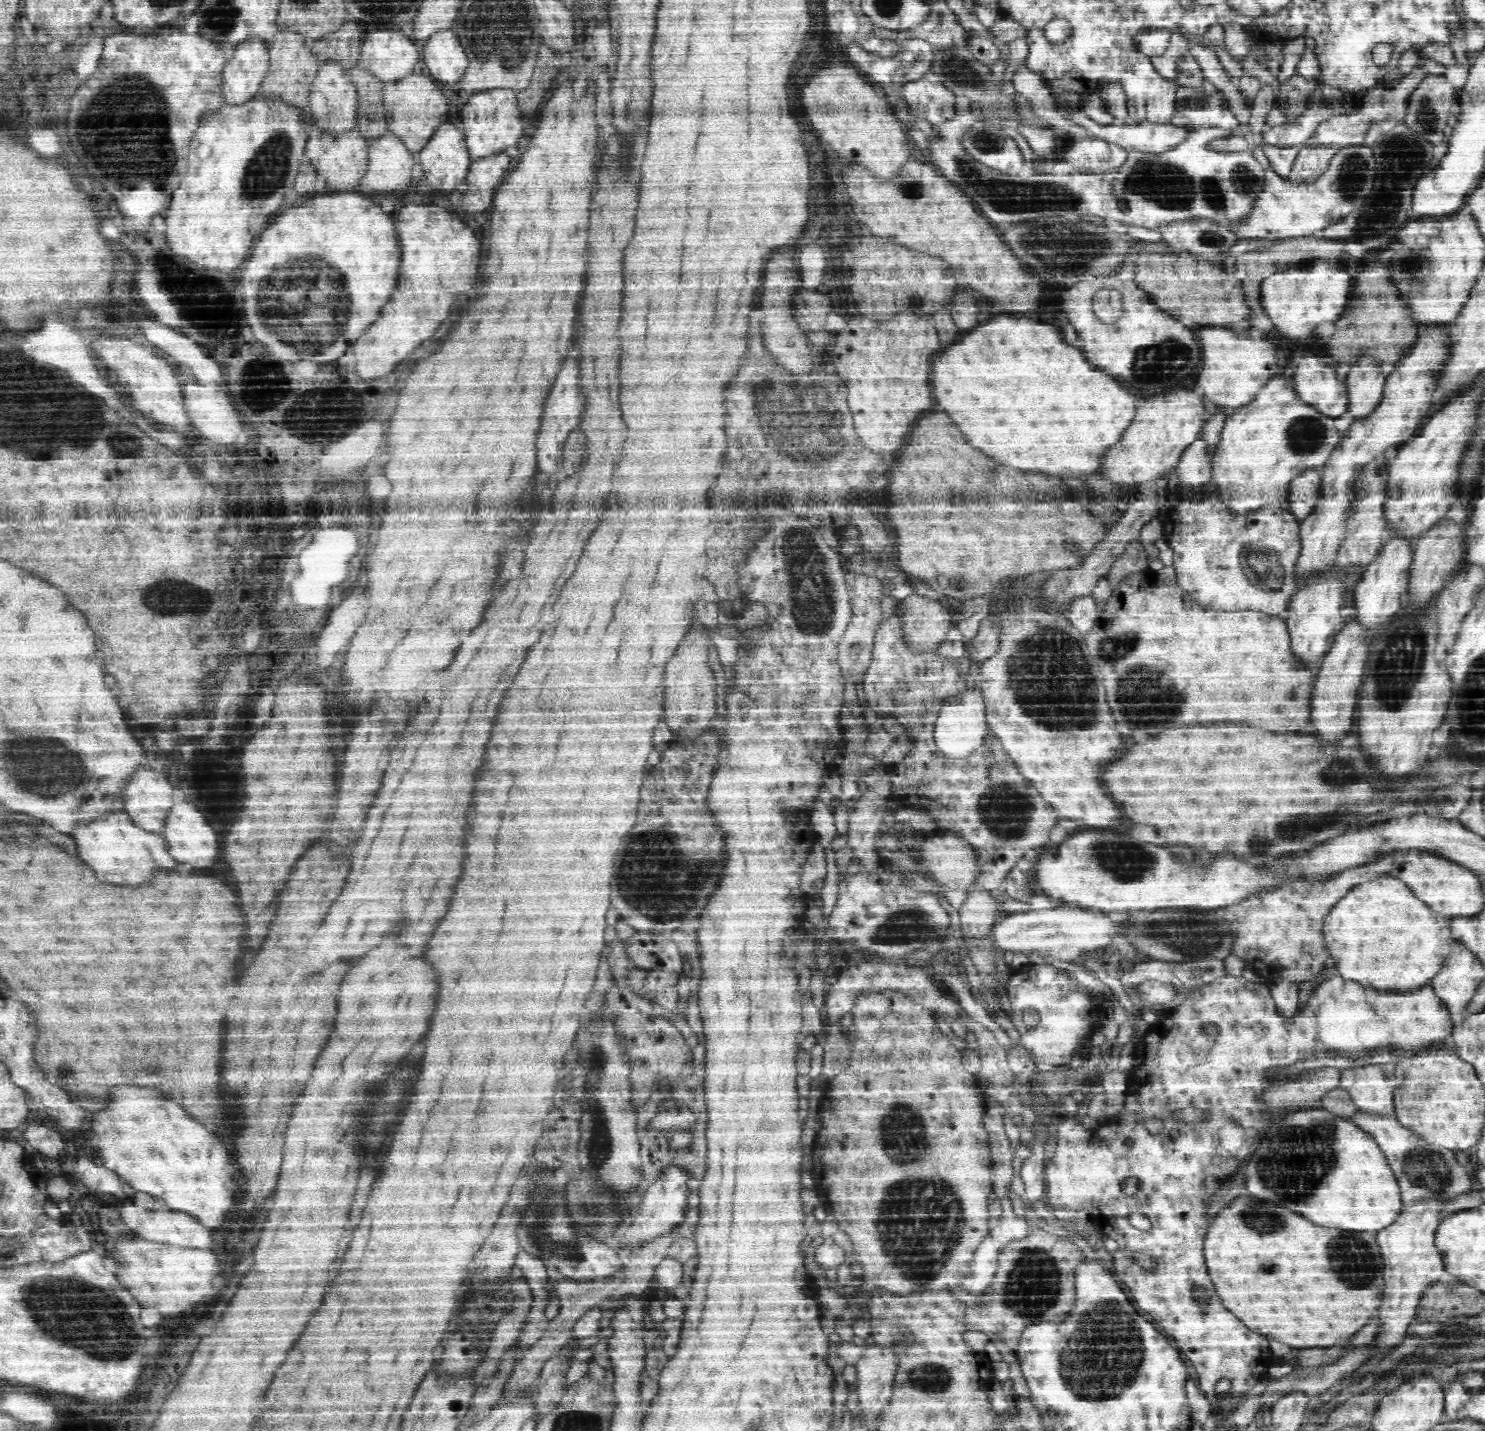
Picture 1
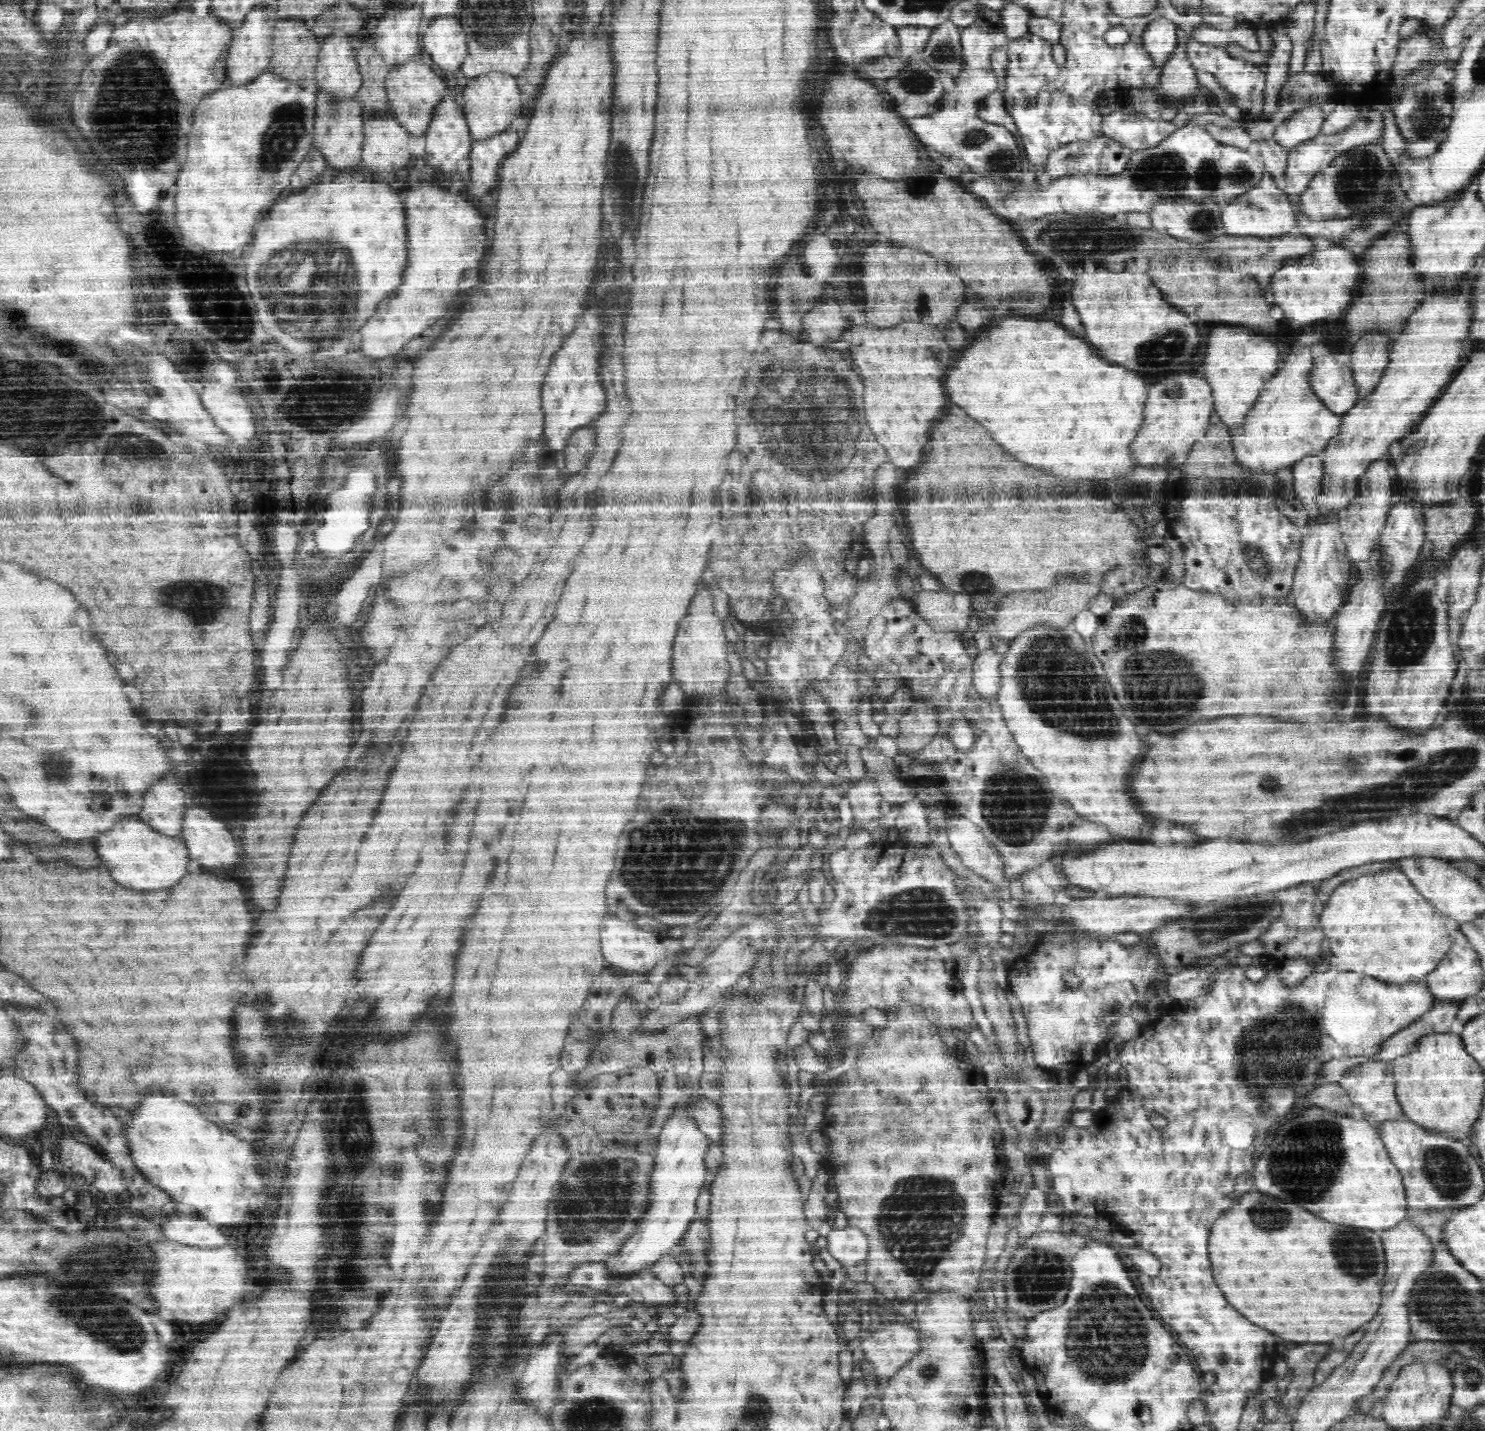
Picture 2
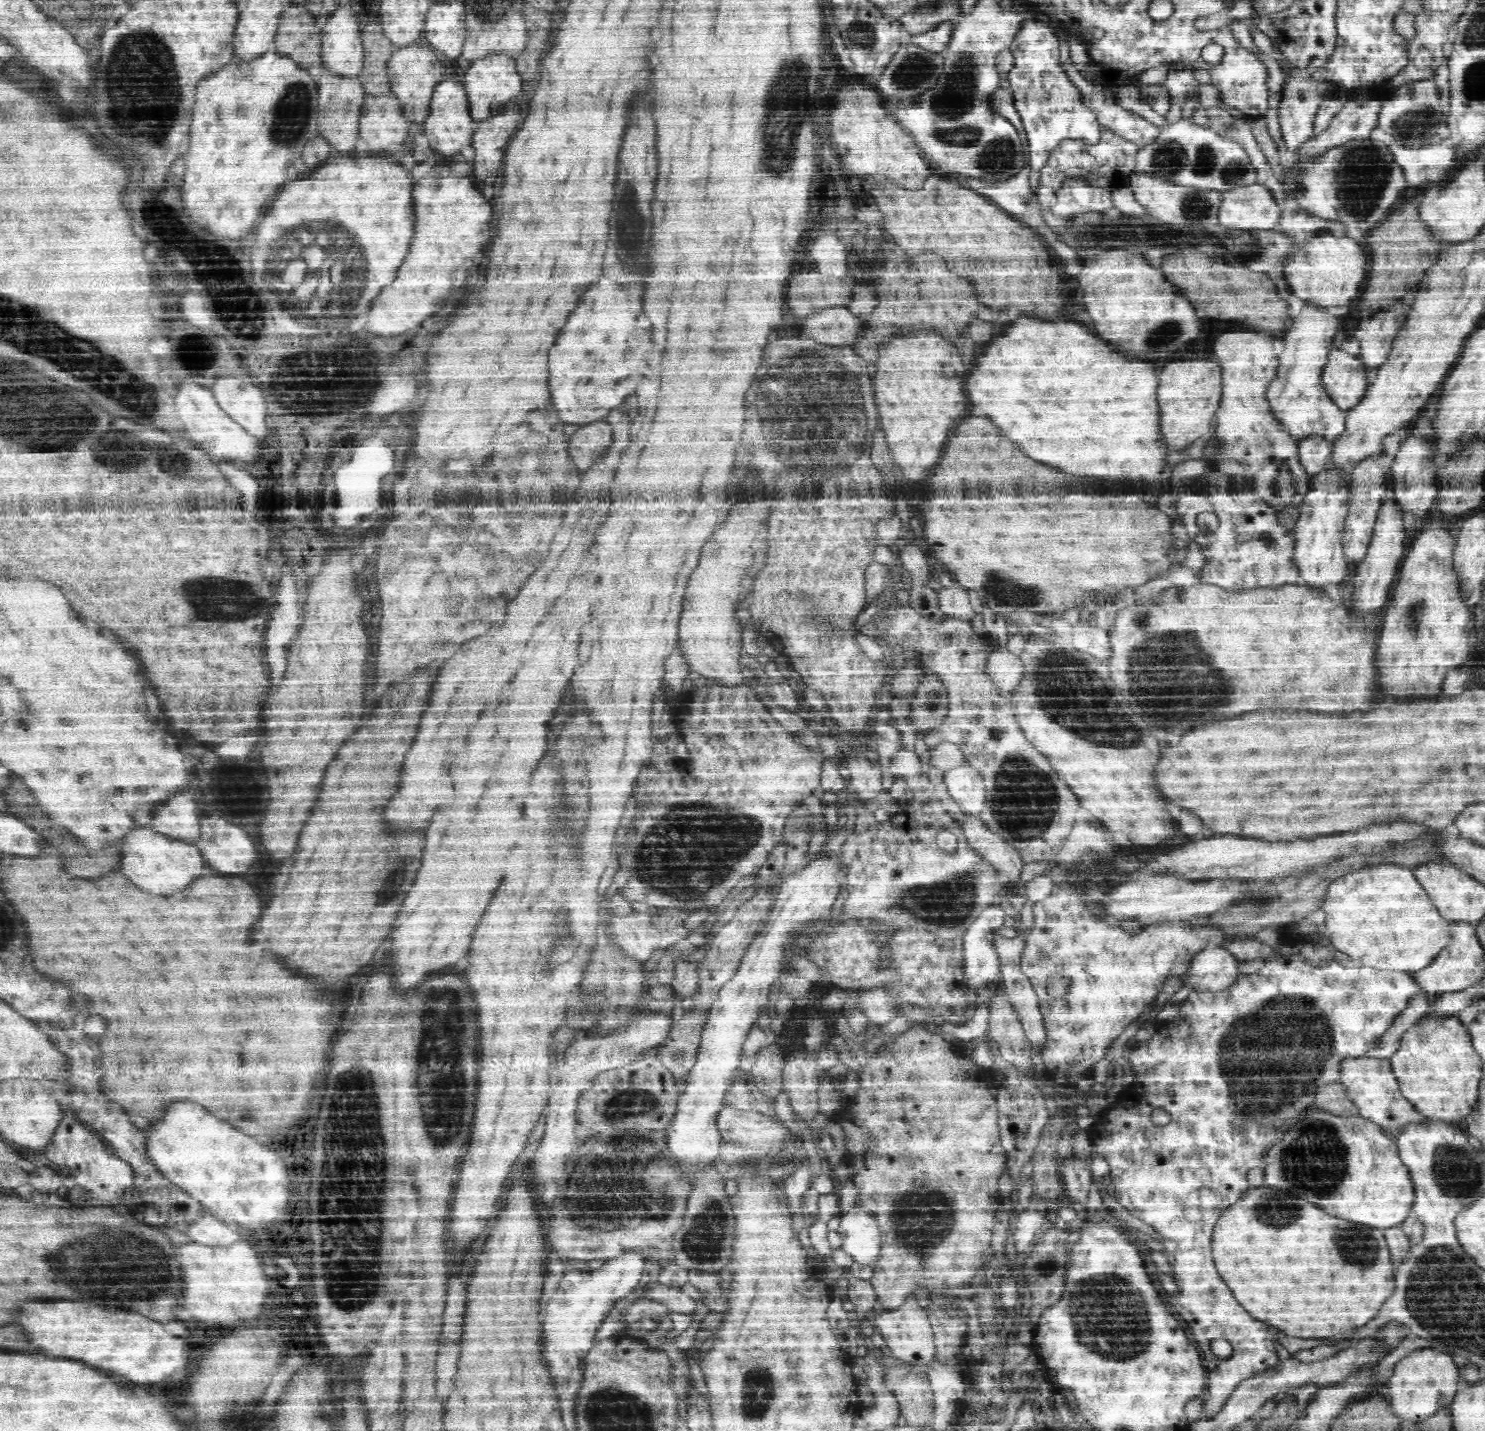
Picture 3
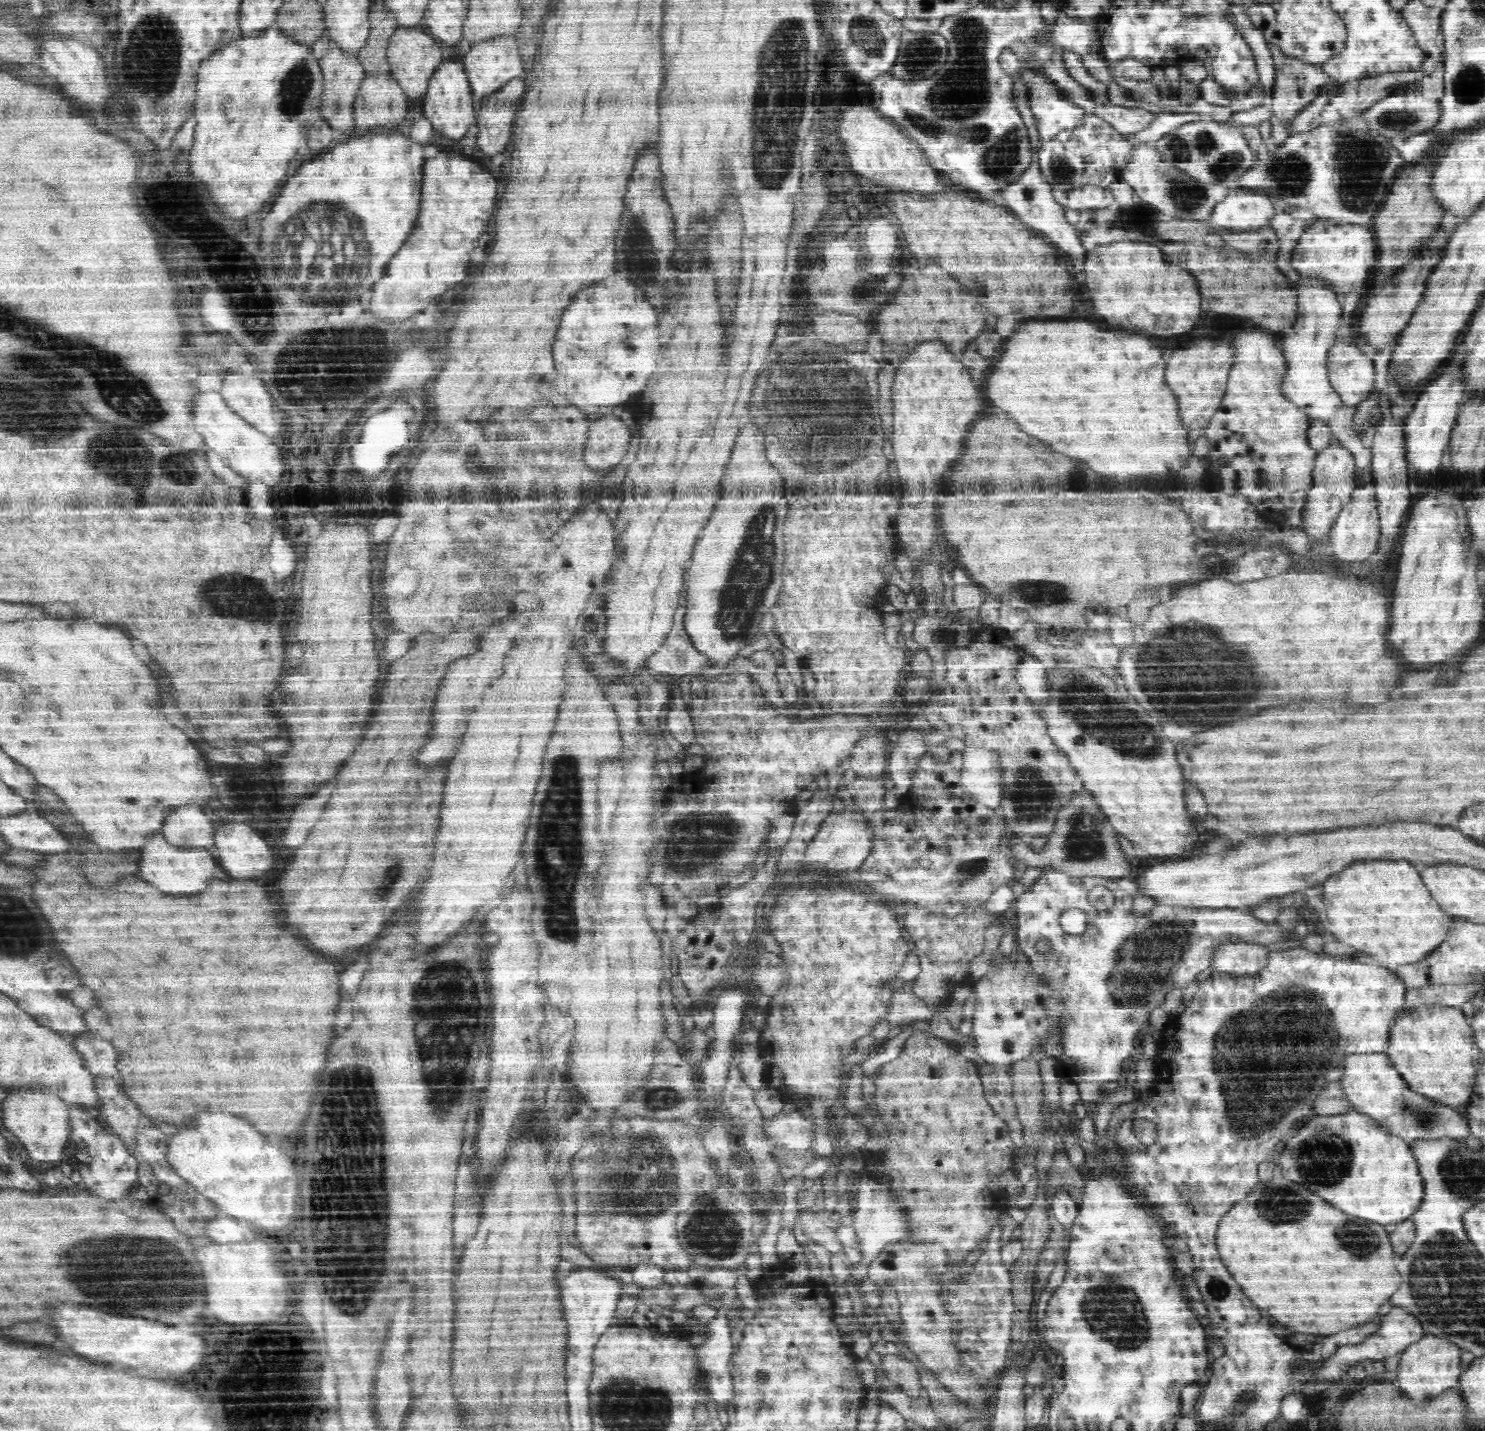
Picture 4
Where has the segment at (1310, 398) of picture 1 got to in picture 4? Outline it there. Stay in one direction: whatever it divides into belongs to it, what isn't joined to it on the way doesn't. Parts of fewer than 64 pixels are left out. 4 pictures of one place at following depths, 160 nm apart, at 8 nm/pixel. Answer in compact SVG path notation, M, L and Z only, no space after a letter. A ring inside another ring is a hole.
M1334 339L1326 356L1327 375L1344 404L1355 407L1376 392L1376 370L1356 343Z

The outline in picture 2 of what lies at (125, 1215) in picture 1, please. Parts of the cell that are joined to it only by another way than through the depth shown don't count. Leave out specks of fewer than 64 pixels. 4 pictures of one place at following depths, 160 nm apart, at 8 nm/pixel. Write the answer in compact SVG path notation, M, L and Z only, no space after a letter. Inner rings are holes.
M174 1216L168 1224L162 1226L170 1240L178 1240L182 1244L192 1246L224 1246L226 1236L218 1226L212 1226L206 1218L194 1216Z

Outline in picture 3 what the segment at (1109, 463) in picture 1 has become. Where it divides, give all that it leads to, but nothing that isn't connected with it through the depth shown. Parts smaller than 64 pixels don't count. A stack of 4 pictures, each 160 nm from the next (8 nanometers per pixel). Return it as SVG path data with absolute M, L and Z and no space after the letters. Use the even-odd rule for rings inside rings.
M1200 356L1200 358L1188 358L1188 360L1176 360L1164 366L1160 372L1160 388L1158 388L1158 400L1162 408L1162 432L1168 440L1172 450L1182 450L1188 447L1196 438L1209 434L1212 426L1212 418L1220 408L1223 395L1223 378L1221 362L1216 360L1218 356Z

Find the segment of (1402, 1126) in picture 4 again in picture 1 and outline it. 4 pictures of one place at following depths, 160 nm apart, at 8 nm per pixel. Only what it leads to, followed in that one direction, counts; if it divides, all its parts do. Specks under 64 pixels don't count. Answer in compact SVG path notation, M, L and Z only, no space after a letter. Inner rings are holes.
M1368 1060L1366 1066L1342 1069L1340 1087L1348 1091L1353 1104L1368 1114L1395 1116L1395 1065Z

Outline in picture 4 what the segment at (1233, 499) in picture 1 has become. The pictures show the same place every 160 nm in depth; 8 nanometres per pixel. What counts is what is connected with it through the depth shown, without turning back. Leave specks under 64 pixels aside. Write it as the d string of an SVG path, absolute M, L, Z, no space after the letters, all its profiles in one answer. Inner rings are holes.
M1302 274L1298 278L1298 318L1294 326L1294 334L1288 334L1282 340L1284 352L1290 366L1283 382L1283 392L1295 402L1308 416L1325 420L1332 429L1335 440L1341 442L1355 456L1358 467L1371 466L1373 450L1366 448L1360 438L1360 427L1357 426L1357 411L1353 405L1346 405L1341 396L1332 388L1327 375L1326 356L1334 344L1338 318L1342 314L1342 306L1338 302L1338 294L1330 288L1328 280Z

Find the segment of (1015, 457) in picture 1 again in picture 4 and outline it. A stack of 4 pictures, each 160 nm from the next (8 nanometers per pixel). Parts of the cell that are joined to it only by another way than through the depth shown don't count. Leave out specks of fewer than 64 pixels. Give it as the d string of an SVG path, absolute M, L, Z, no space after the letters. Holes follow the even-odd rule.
M1050 320L1050 322L1030 322L1020 326L1010 340L1004 346L1004 354L998 362L998 366L994 368L994 372L988 378L988 398L990 402L998 402L998 408L1004 412L1010 412L1016 422L1022 426L1022 430L1026 430L1028 434L1044 440L1044 436L1048 436L1050 440L1068 440L1070 438L1070 450L1068 448L1058 448L1056 452L1068 454L1072 458L1080 458L1086 460L1088 466L1096 472L1108 474L1108 476L1148 476L1148 474L1166 474L1166 472L1178 472L1182 468L1186 468L1190 459L1194 457L1193 445L1188 440L1188 428L1182 422L1180 416L1180 406L1178 406L1178 398L1174 394L1174 390L1166 384L1166 360L1162 358L1162 348L1154 342L1154 338L1146 336L1146 334L1130 334L1126 330L1102 330L1096 324L1088 322L1088 320Z

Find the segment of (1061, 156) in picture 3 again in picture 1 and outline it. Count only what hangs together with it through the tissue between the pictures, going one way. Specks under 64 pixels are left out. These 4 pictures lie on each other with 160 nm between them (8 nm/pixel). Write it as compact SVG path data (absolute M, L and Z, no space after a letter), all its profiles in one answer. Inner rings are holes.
M1088 136L1068 148L1062 156L1062 162L1070 164L1072 170L1080 172L1108 172L1118 170L1126 162L1128 153L1122 146Z

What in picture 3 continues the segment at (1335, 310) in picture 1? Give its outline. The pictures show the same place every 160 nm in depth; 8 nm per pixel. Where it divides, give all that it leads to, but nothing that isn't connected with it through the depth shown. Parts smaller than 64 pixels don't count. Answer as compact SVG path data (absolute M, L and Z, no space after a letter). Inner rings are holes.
M1324 234L1324 236L1314 236L1310 238L1308 242L1300 244L1298 246L1300 250L1294 252L1286 264L1286 280L1292 286L1294 294L1300 298L1300 300L1314 300L1320 304L1326 304L1326 306L1336 306L1336 304L1350 303L1354 296L1360 294L1360 290L1364 288L1364 280L1366 280L1366 274L1368 274L1368 252L1362 248L1360 242L1356 242L1354 238L1350 236L1342 236L1342 238L1336 238L1334 234Z

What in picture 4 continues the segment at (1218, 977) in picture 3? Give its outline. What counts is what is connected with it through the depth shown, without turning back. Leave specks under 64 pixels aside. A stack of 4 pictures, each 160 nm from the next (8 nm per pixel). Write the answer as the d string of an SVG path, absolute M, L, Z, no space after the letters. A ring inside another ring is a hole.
M1251 940L1223 944L1214 951L1211 966L1232 974L1256 974L1268 966L1272 951Z

